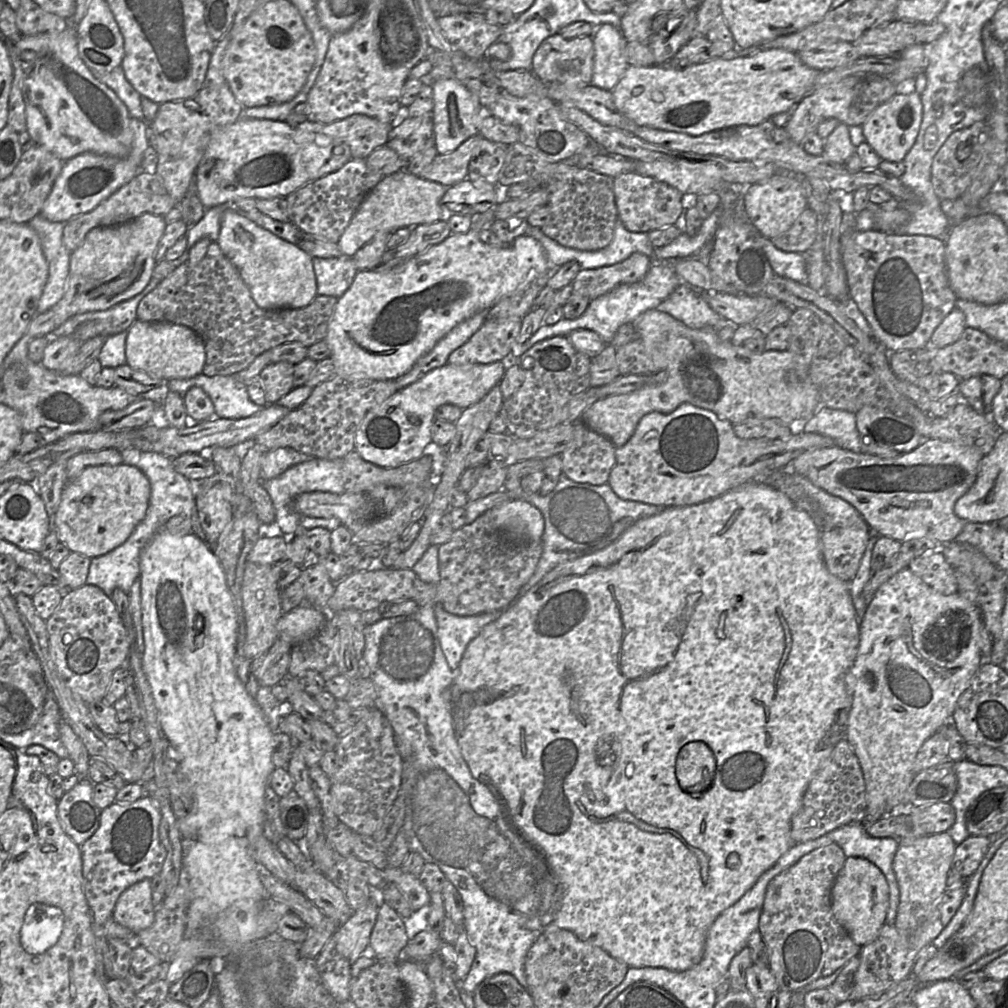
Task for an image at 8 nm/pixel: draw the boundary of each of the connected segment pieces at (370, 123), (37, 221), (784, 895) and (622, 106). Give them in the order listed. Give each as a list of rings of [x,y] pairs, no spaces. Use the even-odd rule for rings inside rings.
[[[356,114],[330,124],[304,121],[295,125],[296,131],[320,133],[346,143],[352,159],[366,159],[375,149],[385,146],[392,124]]]
[[[41,215],[27,223],[37,233],[48,266],[48,278],[37,305],[37,313],[44,313],[63,297],[70,267],[71,252],[62,242],[65,223],[50,222]]]
[[[831,843],[803,856],[769,882],[757,931],[767,947],[769,967],[780,989],[793,994],[801,993],[805,986],[841,970],[850,959],[859,955],[861,946],[850,938],[845,928],[835,919],[831,907],[832,887],[846,859],[841,847]]]
[[[768,49],[758,50],[751,56],[714,58],[685,68],[657,64],[645,67],[629,65],[611,92],[616,108],[639,126],[700,136],[739,125],[755,126],[792,109],[814,89],[819,73],[819,70],[804,64],[798,53]]]

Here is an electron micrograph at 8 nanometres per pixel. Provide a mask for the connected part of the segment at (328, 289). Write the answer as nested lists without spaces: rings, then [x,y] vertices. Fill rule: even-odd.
[[[351,257],[313,258],[317,295],[340,298],[351,286],[358,272]]]

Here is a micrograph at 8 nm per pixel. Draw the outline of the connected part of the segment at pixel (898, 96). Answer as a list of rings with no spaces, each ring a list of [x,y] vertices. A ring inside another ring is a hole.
[[[896,93],[892,98],[876,107],[862,125],[865,142],[885,161],[903,161],[917,138],[923,116],[921,95]]]

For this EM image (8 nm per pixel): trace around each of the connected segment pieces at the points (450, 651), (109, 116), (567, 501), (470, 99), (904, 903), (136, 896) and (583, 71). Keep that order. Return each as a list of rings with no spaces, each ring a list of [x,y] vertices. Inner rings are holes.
[[[435,605],[435,617],[441,649],[448,666],[457,671],[471,641],[488,624],[500,618],[506,608],[472,616],[458,616]]]
[[[69,24],[65,30],[59,33],[22,35],[16,43],[12,43],[10,45],[9,57],[12,63],[14,73],[19,75],[20,87],[25,102],[26,132],[28,132],[28,134],[30,135],[33,145],[38,145],[47,149],[64,162],[79,154],[86,152],[112,156],[115,158],[125,158],[128,155],[132,142],[132,133],[129,127],[131,116],[129,115],[129,112],[124,103],[116,96],[116,94],[110,88],[108,88],[105,84],[96,79],[94,74],[89,70],[89,68],[79,56],[75,26]]]
[[[561,474],[556,487],[545,496],[539,493],[524,494],[521,491],[508,493],[513,493],[515,499],[524,500],[534,505],[542,513],[545,521],[544,534],[542,537],[542,554],[536,570],[528,582],[521,587],[513,602],[516,602],[524,596],[536,583],[558,565],[606,548],[637,521],[657,515],[667,508],[633,500],[623,500],[615,494],[607,483],[602,485],[576,483],[563,474]]]
[[[443,79],[432,83],[433,88],[433,132],[434,144],[439,155],[457,149],[468,138],[479,134],[480,121],[485,110],[478,98],[463,84],[453,79]]]
[[[947,832],[899,842],[893,859],[893,871],[899,887],[899,906],[894,923],[897,929],[913,931],[933,912],[947,889],[946,880],[956,847]]]
[[[143,879],[128,887],[118,898],[112,918],[136,934],[152,925],[155,905],[152,901],[151,879]]]
[[[559,33],[545,39],[532,60],[532,73],[543,83],[590,84],[594,65],[593,36],[564,38]]]

